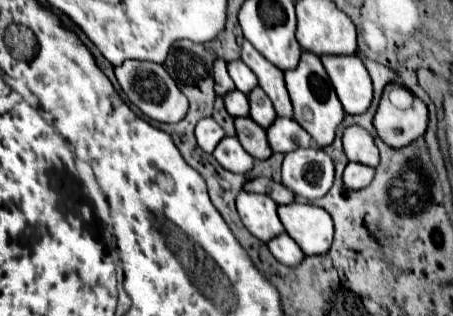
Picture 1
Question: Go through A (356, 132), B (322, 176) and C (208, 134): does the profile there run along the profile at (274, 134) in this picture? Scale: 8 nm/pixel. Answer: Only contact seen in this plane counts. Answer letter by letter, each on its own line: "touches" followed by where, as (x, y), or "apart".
A: apart
B: touches (298, 148)
C: apart

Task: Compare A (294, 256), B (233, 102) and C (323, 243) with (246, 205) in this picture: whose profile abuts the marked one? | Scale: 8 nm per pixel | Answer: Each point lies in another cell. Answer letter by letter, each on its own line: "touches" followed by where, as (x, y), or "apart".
A: touches (274, 236)
B: apart
C: touches (280, 219)

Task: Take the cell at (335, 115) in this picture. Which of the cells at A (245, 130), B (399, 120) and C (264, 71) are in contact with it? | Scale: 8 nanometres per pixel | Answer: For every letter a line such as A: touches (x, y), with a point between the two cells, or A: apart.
A: apart
B: apart
C: touches (288, 93)

